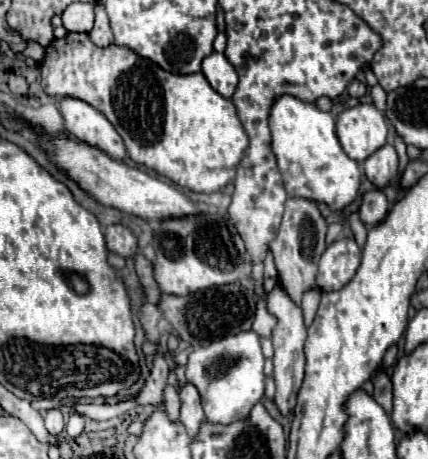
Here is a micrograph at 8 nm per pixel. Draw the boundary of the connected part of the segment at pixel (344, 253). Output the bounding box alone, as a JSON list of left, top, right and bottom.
[316,238,362,292]

